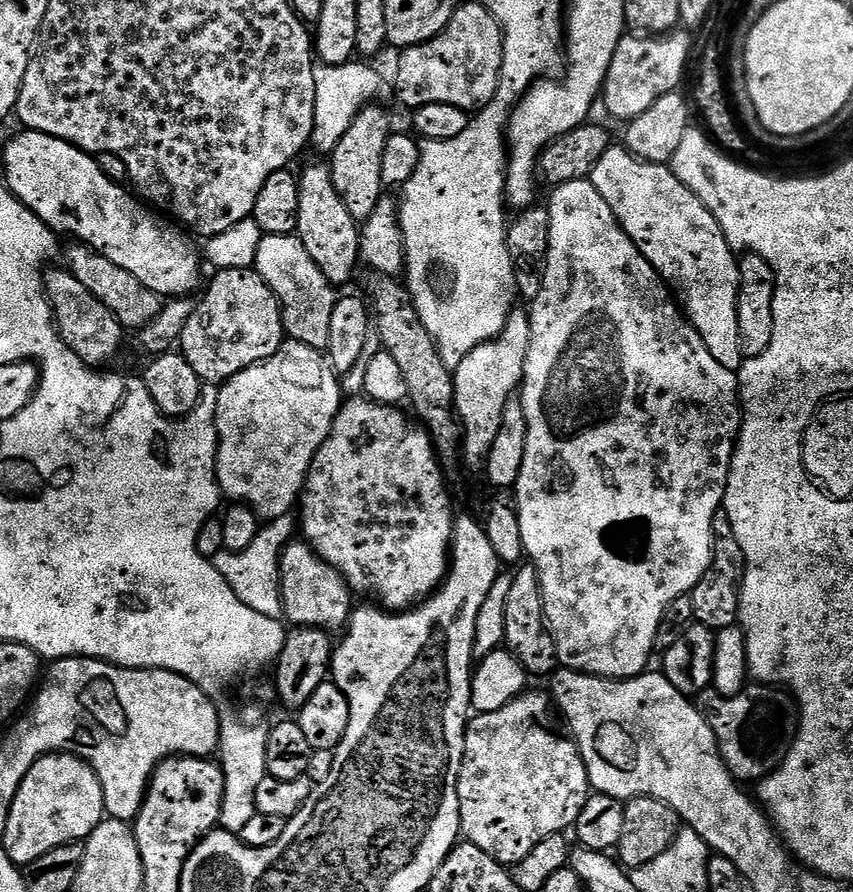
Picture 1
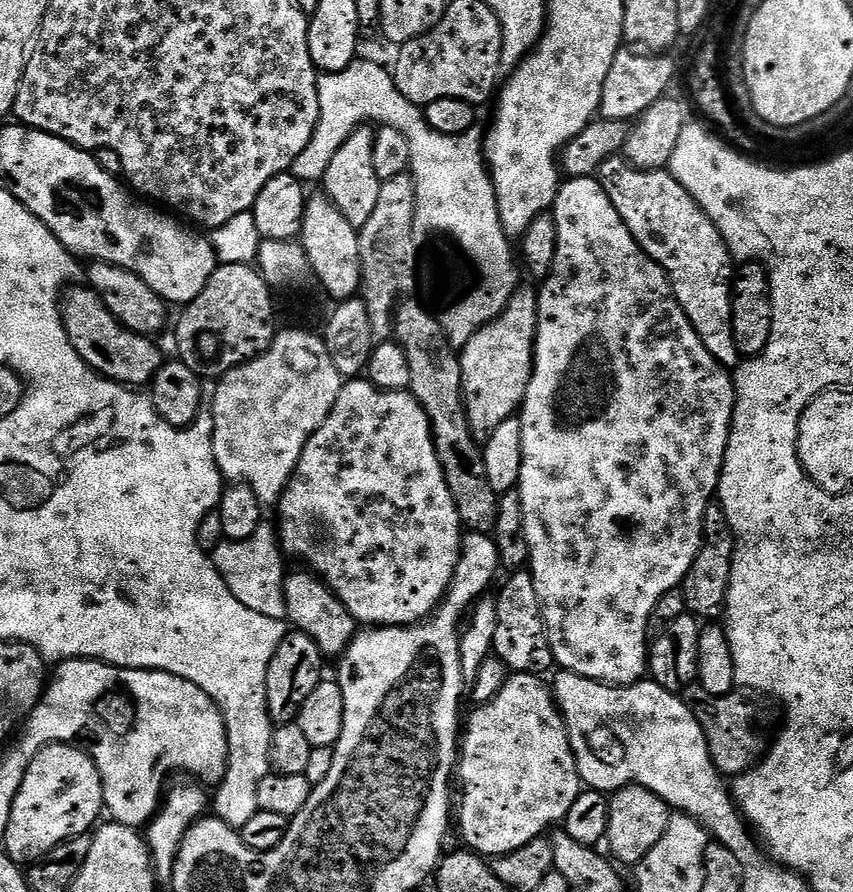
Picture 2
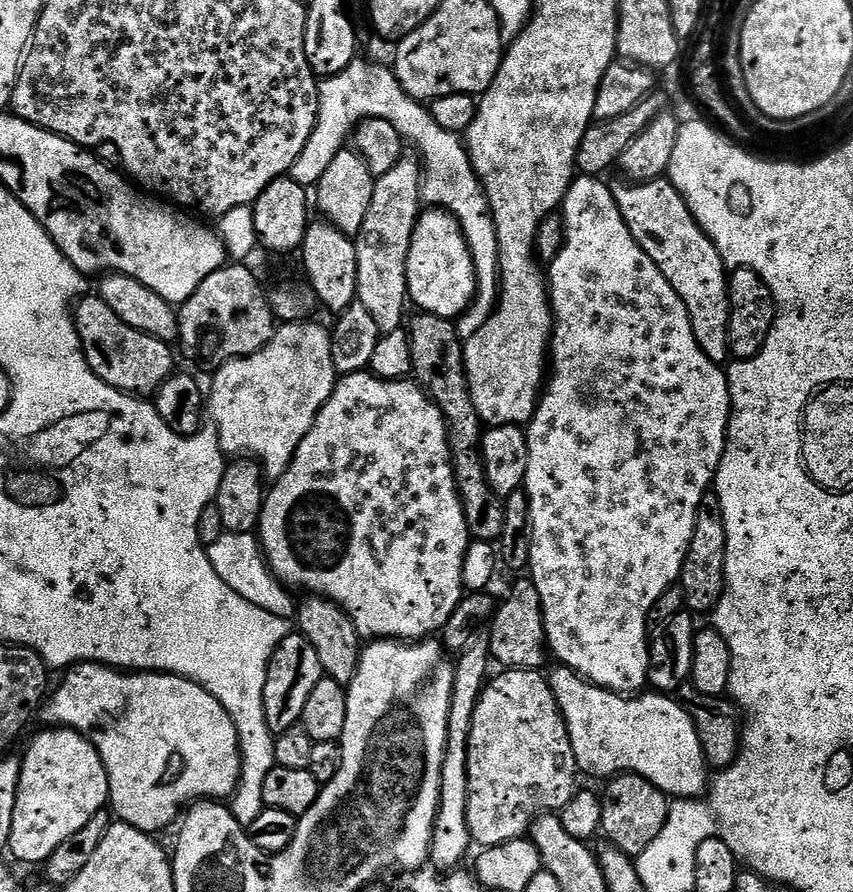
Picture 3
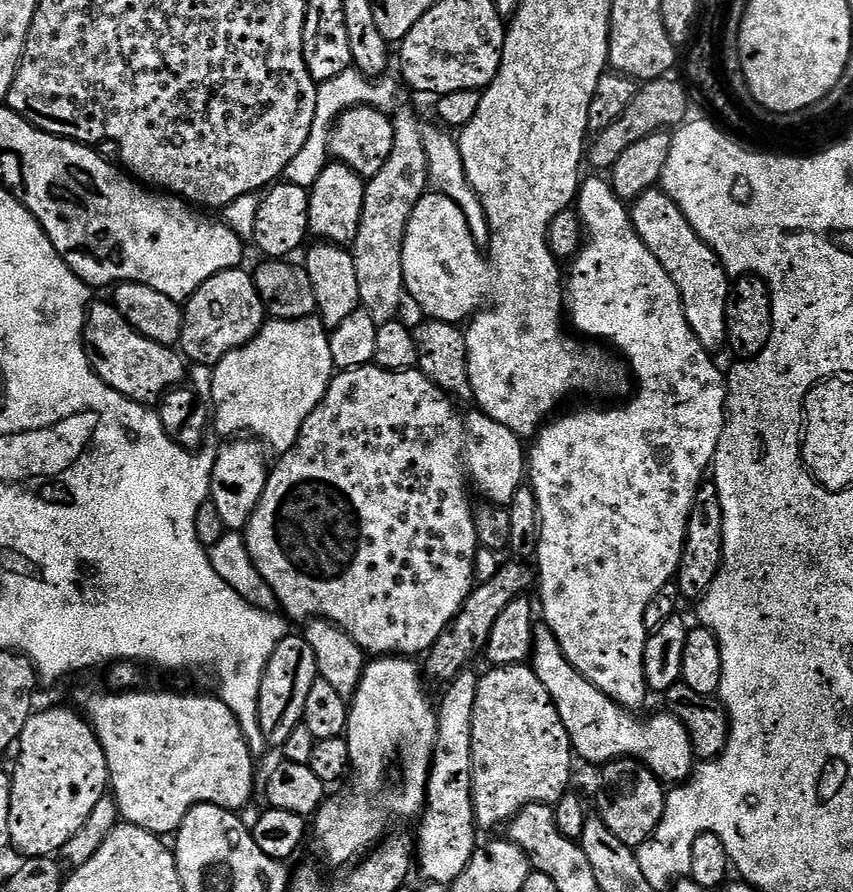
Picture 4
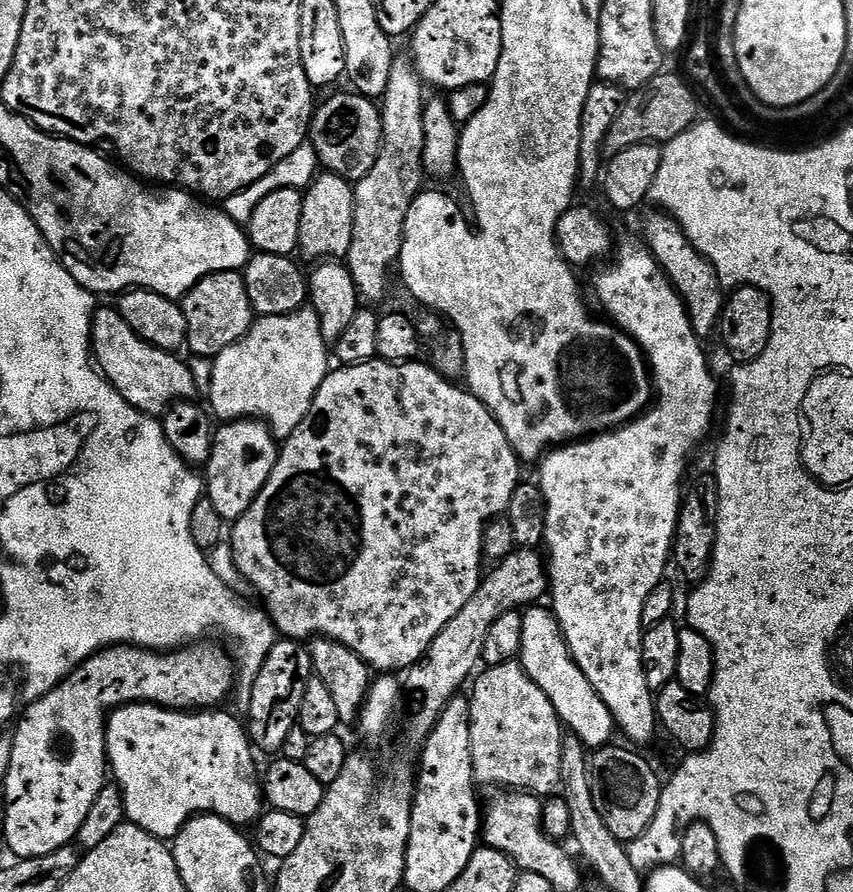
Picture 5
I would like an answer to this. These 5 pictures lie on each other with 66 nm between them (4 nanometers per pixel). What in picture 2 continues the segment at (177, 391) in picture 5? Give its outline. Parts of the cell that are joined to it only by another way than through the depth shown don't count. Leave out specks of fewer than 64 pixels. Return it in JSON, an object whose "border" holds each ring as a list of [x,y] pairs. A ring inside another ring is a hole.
{"border":[[[87,286],[69,287],[60,301],[60,313],[70,346],[78,350],[95,372],[108,380],[125,386],[148,386],[154,374],[166,363],[166,356],[160,353],[155,339],[130,331],[122,321],[114,318],[114,314],[110,314],[110,310],[106,310],[102,298],[98,298],[98,294]]]}

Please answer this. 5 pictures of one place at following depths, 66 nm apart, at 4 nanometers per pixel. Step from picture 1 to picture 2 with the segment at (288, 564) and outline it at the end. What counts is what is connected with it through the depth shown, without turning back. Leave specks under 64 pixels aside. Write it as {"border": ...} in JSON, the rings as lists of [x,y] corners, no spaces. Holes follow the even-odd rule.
{"border":[[[289,571],[284,577],[285,600],[288,607],[287,623],[295,631],[314,638],[318,650],[325,658],[332,658],[332,656],[339,658],[352,645],[352,639],[358,631],[358,621],[315,572],[300,571],[304,572]]]}

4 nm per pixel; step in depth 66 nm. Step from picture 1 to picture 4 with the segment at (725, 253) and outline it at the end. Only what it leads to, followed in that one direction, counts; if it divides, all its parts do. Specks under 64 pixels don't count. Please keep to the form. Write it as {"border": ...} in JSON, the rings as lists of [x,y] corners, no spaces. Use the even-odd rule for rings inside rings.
{"border":[[[659,187],[651,188],[637,200],[631,201],[632,225],[636,237],[643,242],[646,250],[662,262],[662,270],[670,274],[674,286],[678,286],[686,322],[694,330],[694,338],[702,342],[708,352],[719,354],[725,351],[728,342],[726,330],[726,306],[730,291],[730,277],[718,254],[690,226],[686,214]]]}

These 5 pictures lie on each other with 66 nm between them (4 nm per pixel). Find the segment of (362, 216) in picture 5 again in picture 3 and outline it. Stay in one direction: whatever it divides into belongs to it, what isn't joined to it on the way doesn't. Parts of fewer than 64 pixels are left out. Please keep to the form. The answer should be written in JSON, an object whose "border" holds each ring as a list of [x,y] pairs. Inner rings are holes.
{"border":[[[405,154],[392,170],[377,177],[374,195],[356,242],[358,258],[358,302],[373,315],[381,335],[392,333],[405,321],[404,306],[408,304],[406,262],[411,238],[422,210],[423,169],[419,157]]]}

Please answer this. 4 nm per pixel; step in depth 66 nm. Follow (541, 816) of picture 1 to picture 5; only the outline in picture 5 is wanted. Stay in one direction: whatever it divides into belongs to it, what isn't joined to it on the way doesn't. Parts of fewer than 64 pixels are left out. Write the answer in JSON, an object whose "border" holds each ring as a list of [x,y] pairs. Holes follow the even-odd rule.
{"border":[[[518,662],[485,667],[475,677],[471,688],[470,742],[477,781],[481,785],[501,784],[504,790],[527,792],[541,798],[551,797],[555,793],[552,791],[555,788],[557,791],[562,784],[562,748],[566,729],[560,723],[560,716],[554,710],[550,698],[546,698],[546,694],[528,677]]]}

